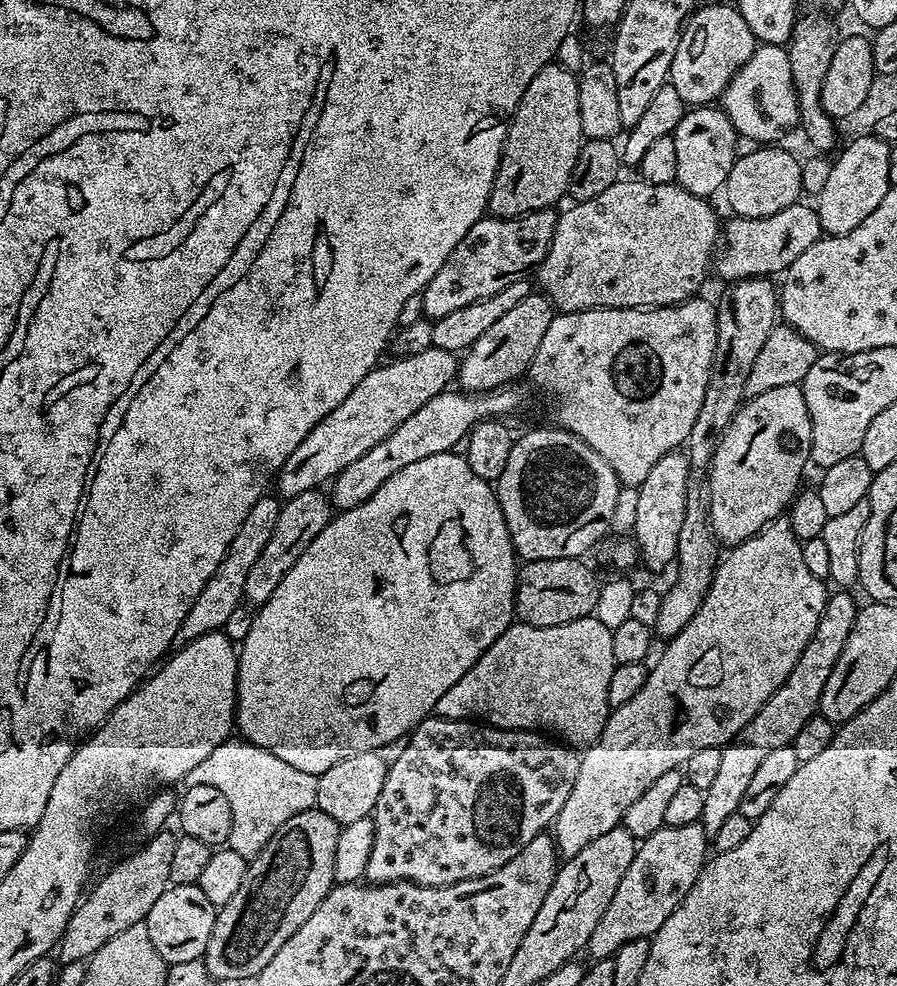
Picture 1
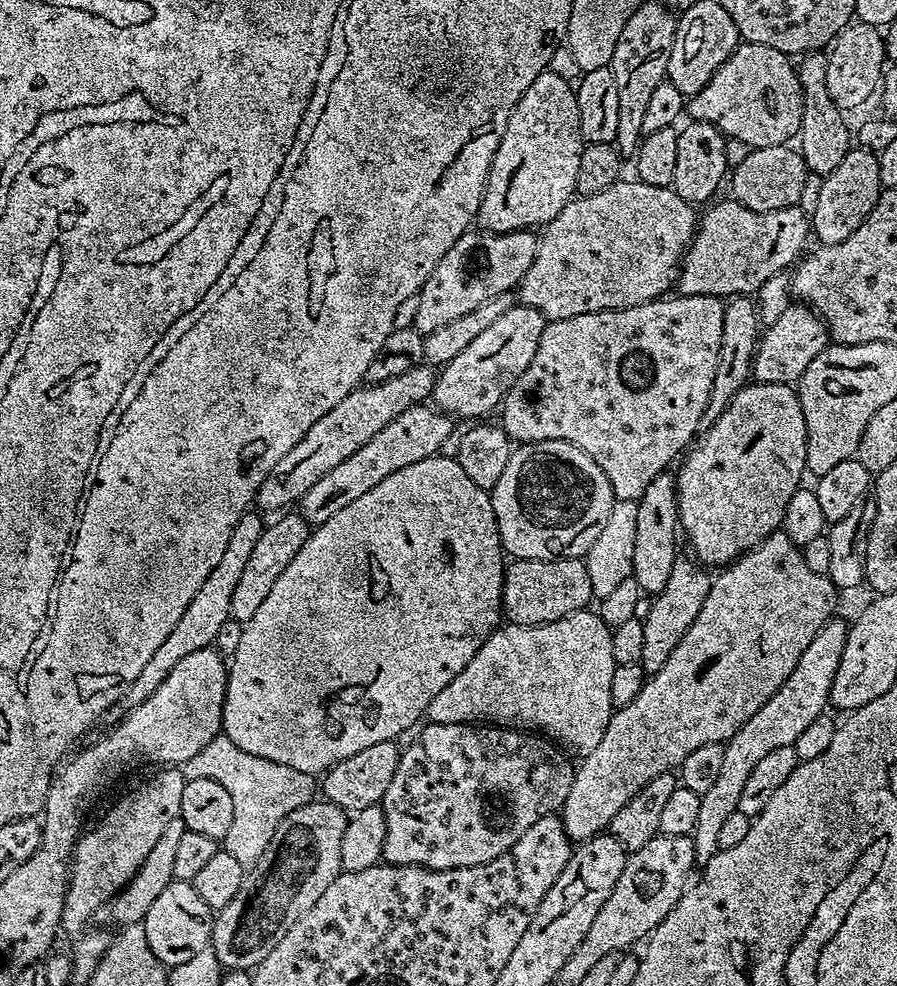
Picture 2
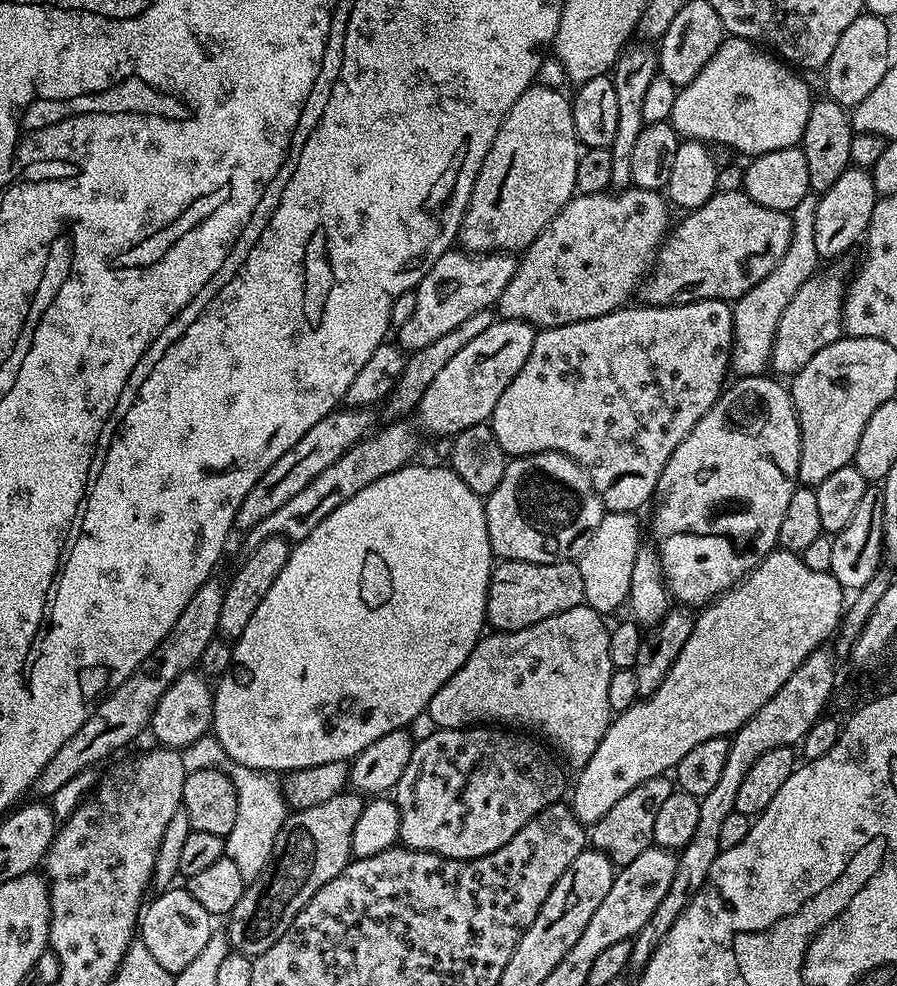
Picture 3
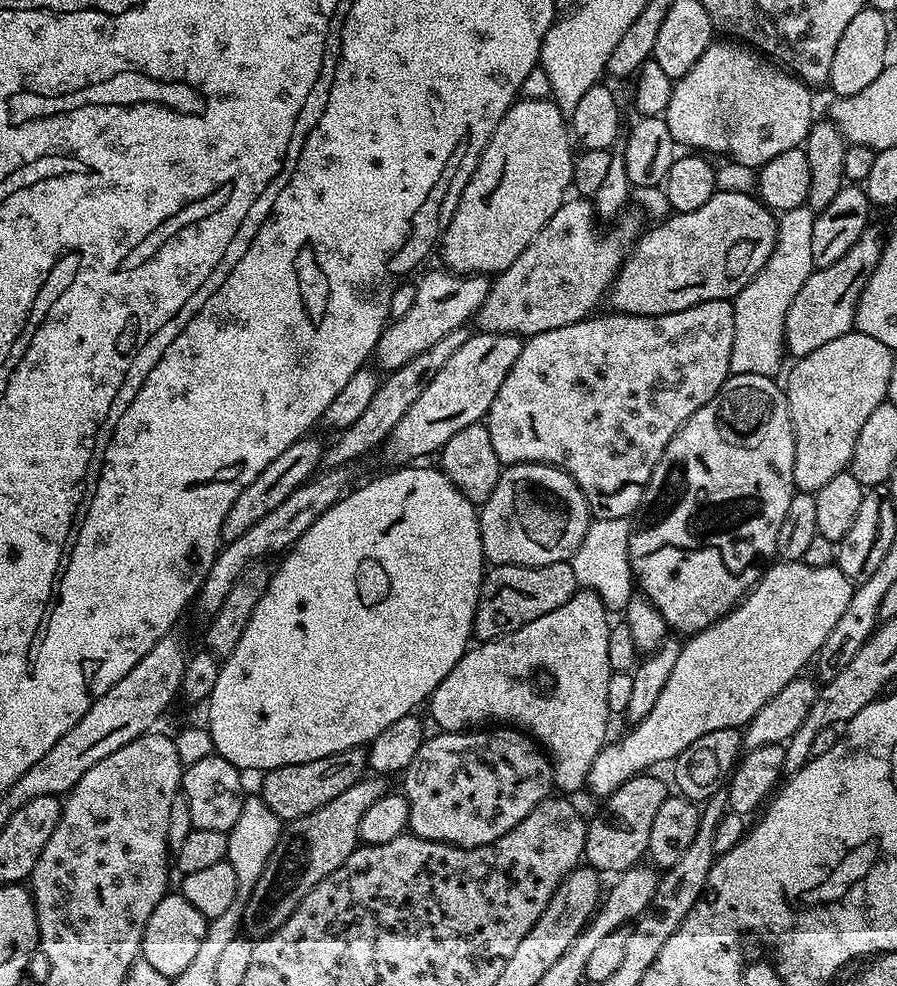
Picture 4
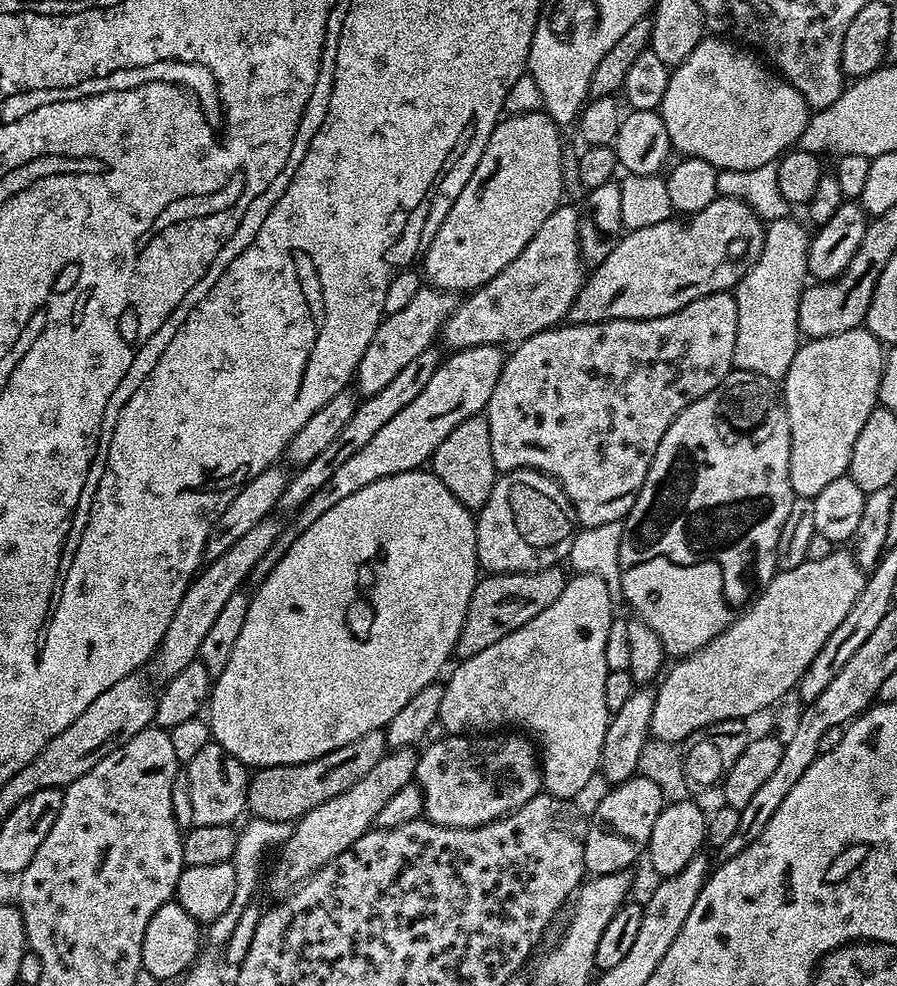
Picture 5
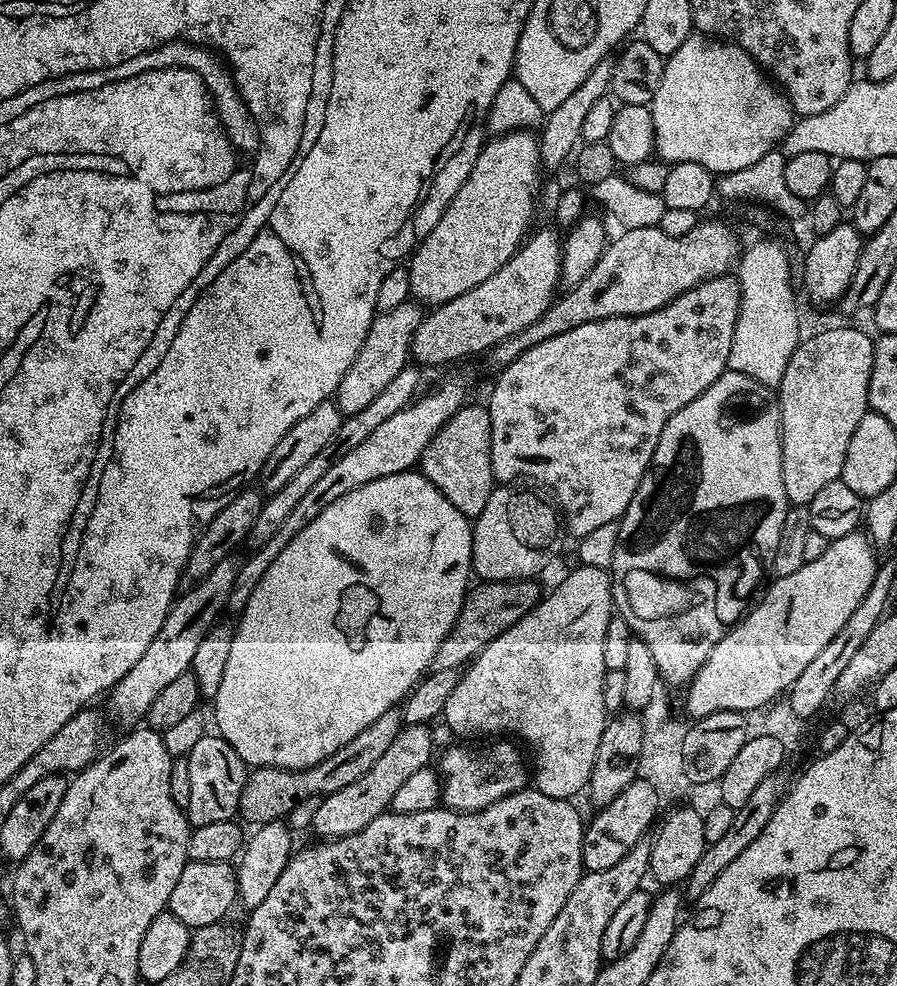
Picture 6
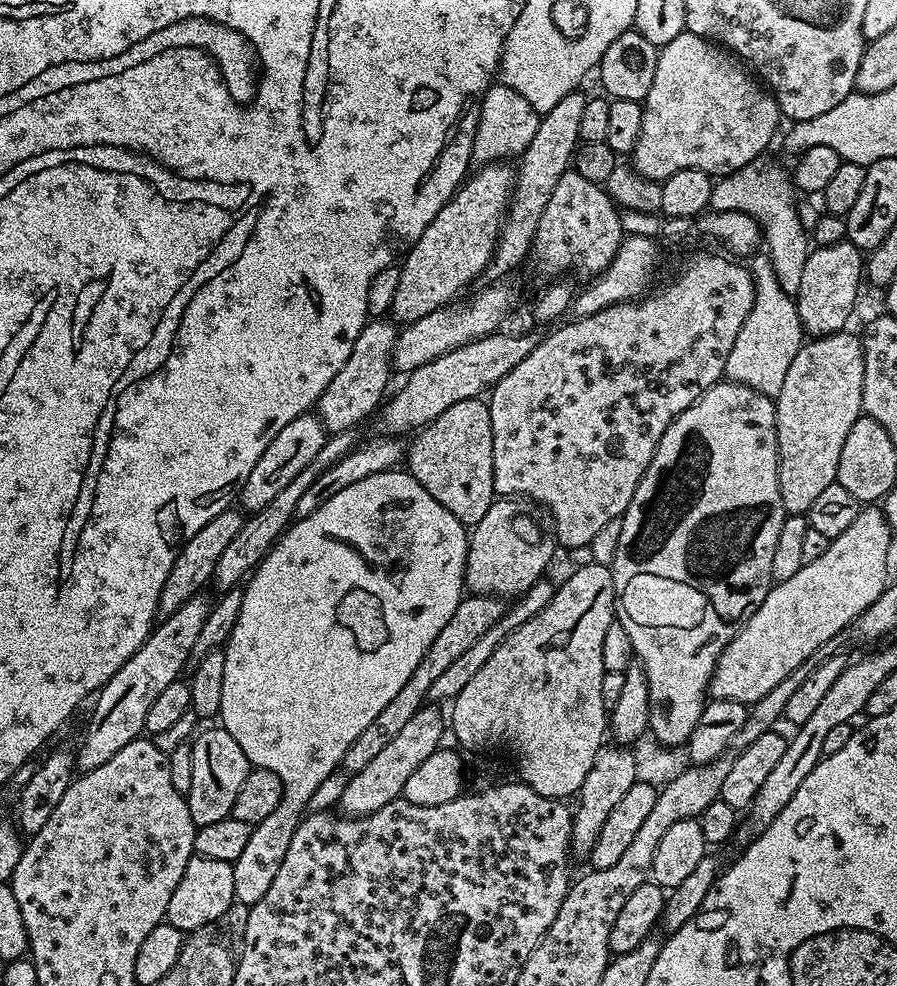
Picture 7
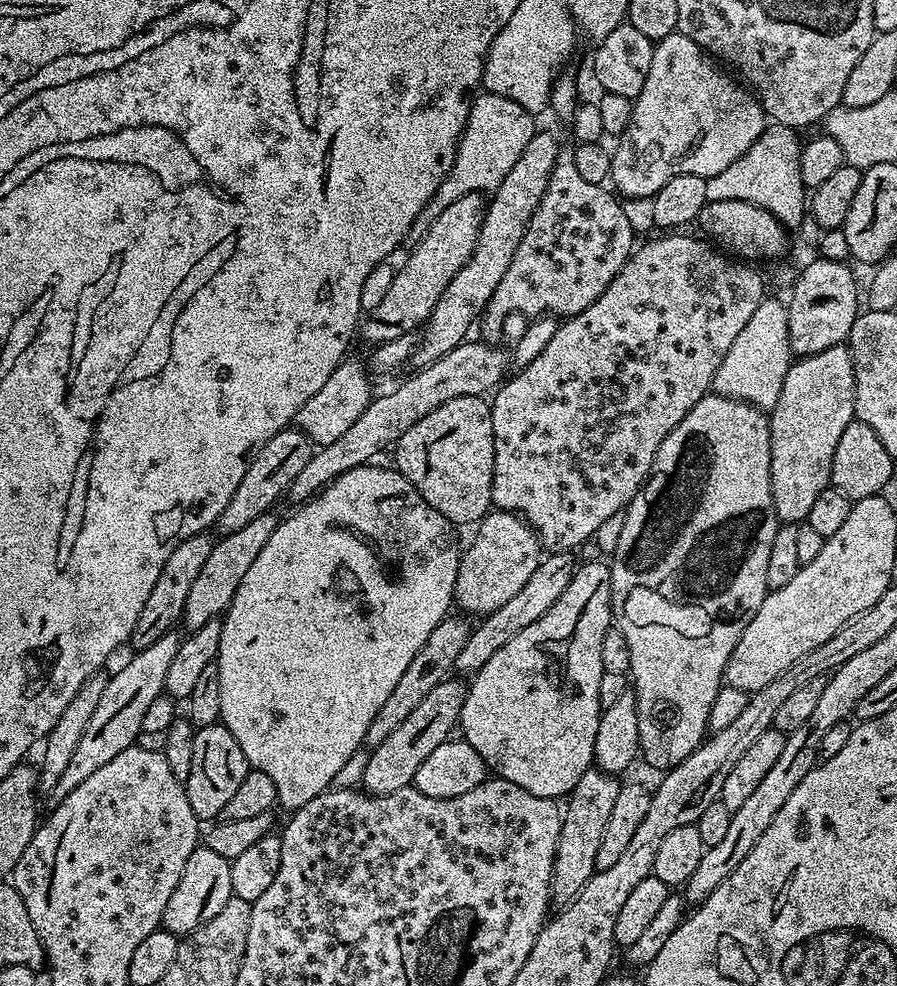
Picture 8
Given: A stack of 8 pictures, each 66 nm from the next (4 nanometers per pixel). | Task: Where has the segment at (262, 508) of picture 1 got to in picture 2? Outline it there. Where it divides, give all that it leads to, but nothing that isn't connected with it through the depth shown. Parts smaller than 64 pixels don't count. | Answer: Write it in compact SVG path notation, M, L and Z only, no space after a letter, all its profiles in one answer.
M249 510L242 518L238 518L238 526L234 526L234 530L230 533L230 542L226 542L226 550L222 553L218 566L210 570L206 582L202 582L198 594L194 594L190 606L186 606L186 611L182 613L182 618L178 618L174 630L170 630L166 642L158 646L158 651L151 656L150 662L146 662L146 666L142 666L138 678L124 693L122 704L125 709L137 708L142 702L146 702L146 698L150 698L150 694L154 694L154 690L158 690L158 686L166 682L166 674L170 674L170 670L174 670L174 666L178 666L178 662L182 662L186 654L194 654L194 650L215 645L218 629L222 626L222 622L230 618L230 597L234 595L234 586L238 586L238 578L242 575L242 570L246 566L246 561L250 559L250 553L258 543L258 538L262 538L265 527L265 517L259 511Z

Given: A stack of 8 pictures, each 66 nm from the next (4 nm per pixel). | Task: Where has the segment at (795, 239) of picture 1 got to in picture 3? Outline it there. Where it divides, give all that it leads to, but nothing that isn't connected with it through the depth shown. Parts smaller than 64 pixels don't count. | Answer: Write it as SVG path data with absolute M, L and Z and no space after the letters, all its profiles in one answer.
M743 190L736 192L715 192L701 208L691 209L680 225L673 227L664 237L656 254L656 263L650 269L650 275L638 289L645 305L653 308L665 308L671 304L689 304L699 300L739 300L746 290L750 290L778 262L782 262L782 254L790 246L792 237L792 218L787 212L766 210L766 206L758 206Z

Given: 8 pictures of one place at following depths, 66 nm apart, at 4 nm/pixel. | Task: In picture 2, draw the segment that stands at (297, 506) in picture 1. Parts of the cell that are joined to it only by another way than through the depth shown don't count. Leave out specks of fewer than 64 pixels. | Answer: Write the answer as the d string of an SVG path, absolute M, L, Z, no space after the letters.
M296 510L277 515L273 520L276 521L273 524L271 521L265 527L262 538L258 538L258 543L255 544L250 559L246 561L242 575L238 578L238 586L234 586L234 595L230 597L230 617L242 625L250 618L254 618L263 600L270 595L274 582L278 582L278 574L282 574L282 570L286 570L286 566L294 562L294 554L302 550L302 542L306 542L310 531L309 524Z

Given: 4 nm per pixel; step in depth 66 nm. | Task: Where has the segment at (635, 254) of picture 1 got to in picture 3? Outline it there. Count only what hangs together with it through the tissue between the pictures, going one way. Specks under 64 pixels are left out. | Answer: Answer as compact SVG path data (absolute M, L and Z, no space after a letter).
M635 186L611 194L573 195L567 206L540 231L536 241L523 249L514 278L510 278L506 290L500 295L499 315L505 320L525 320L543 330L566 326L570 322L586 322L625 307L649 275L656 263L657 251L670 231L668 208L669 201L659 191L651 192Z

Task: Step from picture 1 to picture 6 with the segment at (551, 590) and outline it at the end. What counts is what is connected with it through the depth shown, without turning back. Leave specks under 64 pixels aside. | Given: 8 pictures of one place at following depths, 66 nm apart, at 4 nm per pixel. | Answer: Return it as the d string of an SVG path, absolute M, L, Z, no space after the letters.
M535 579L489 580L477 583L477 588L476 585L469 587L468 594L462 602L462 610L458 614L450 634L446 634L442 646L438 646L438 650L434 654L431 671L463 669L465 665L475 660L476 655L486 645L494 642L494 638L498 638L498 634L510 630L510 626L514 626L514 622L518 622L523 616L528 616L530 610L534 610L534 606L542 599L542 591L540 592L536 583Z

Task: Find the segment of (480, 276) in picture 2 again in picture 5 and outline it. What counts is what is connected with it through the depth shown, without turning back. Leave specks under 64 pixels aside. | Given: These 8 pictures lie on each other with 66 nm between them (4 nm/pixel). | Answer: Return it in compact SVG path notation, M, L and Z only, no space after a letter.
M422 286L402 310L399 310L398 313L385 315L378 330L374 330L374 338L370 338L370 346L366 346L366 354L362 354L362 362L358 362L356 367L355 391L361 397L366 397L378 394L378 390L386 390L387 384L408 363L414 362L414 358L418 358L418 354L433 347L441 335L445 322L450 318L452 311L456 309L457 303L457 293L444 292L440 288L431 286Z

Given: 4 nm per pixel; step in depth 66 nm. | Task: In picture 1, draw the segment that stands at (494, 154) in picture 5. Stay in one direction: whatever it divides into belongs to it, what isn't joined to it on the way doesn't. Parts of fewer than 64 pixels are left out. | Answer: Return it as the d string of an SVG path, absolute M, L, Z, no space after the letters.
M559 62L547 64L538 70L538 74L534 74L508 125L508 137L504 139L500 165L488 199L488 212L491 215L501 218L525 216L531 212L541 212L544 208L552 208L560 199L565 199L574 162L578 162L578 150L586 139L582 130L582 110L578 110L579 85L577 73L563 68Z

